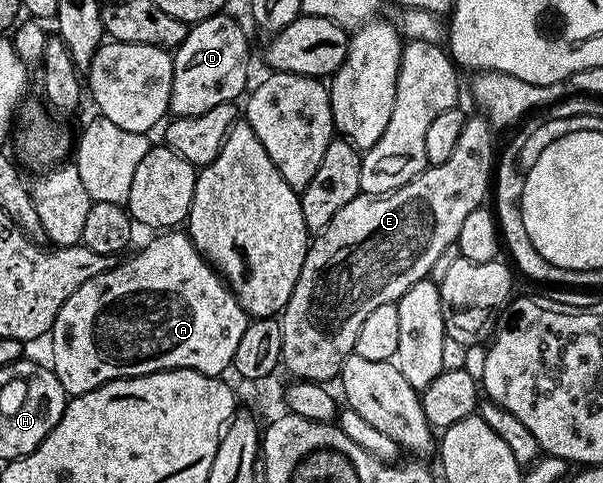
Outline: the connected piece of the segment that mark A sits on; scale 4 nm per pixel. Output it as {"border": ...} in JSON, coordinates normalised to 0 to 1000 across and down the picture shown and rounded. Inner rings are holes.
{"border":[[[275,476],[257,489],[262,491],[244,513],[232,516],[224,530],[211,528],[207,532],[211,538],[204,547],[196,547],[191,555],[179,557],[177,563],[164,561],[151,580],[139,584],[109,619],[106,634],[100,634],[90,660],[90,675],[80,689],[80,706],[83,704],[83,737],[90,743],[86,768],[93,774],[103,805],[109,810],[111,822],[138,820],[187,787],[209,787],[214,778],[244,778],[254,770],[284,770],[289,762],[310,762],[340,778],[367,781],[368,768],[386,756],[391,716],[411,669],[408,644],[401,640],[398,625],[381,602],[375,582],[362,569],[355,549],[328,524],[327,509],[315,499],[307,478]]]}

